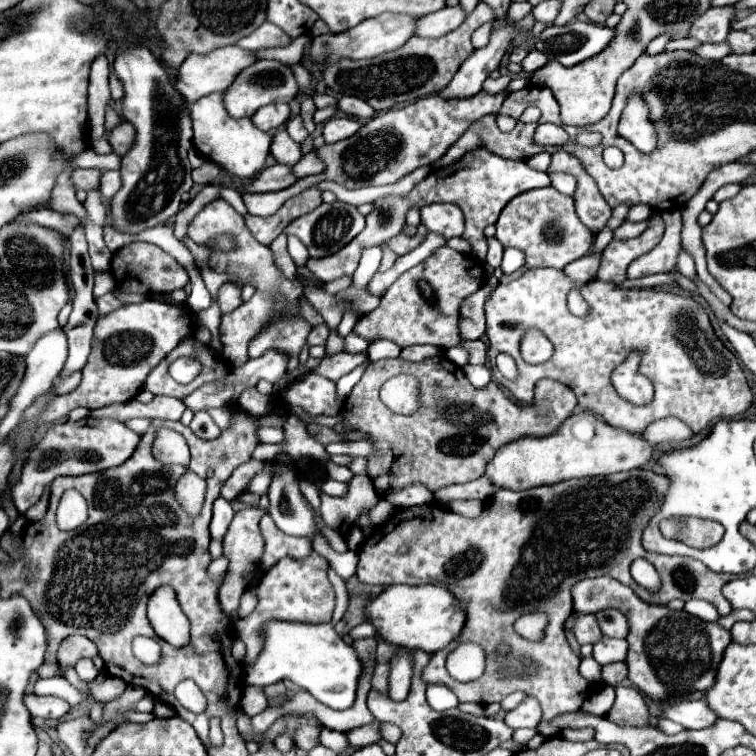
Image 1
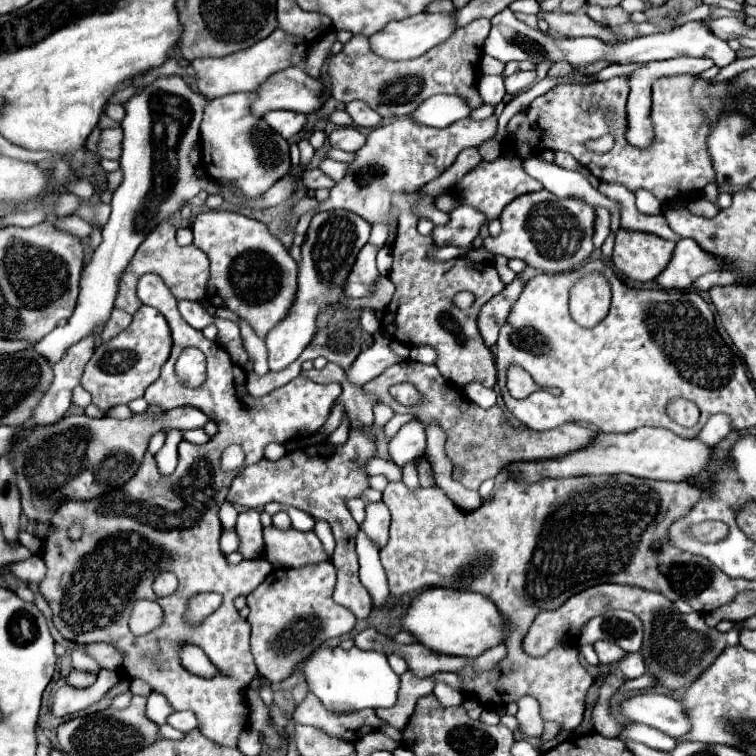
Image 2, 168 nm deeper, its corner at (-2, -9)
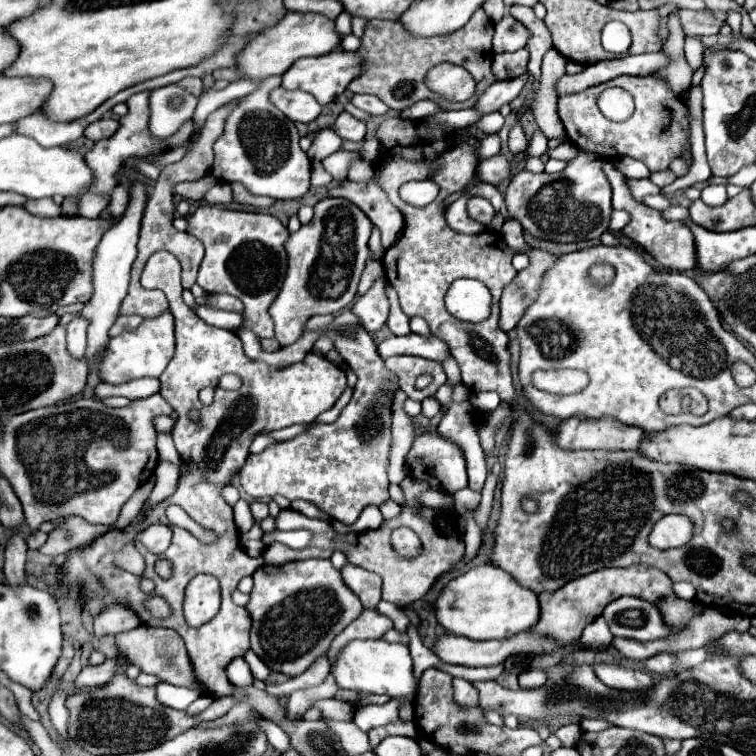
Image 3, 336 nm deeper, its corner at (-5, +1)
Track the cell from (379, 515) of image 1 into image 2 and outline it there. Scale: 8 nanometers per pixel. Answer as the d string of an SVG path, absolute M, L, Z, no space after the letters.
M366 504L366 520L360 526L376 546L384 546L388 542L388 528L390 528L390 510L386 504Z

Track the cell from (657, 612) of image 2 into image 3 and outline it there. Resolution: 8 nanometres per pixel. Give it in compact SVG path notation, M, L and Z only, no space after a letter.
M633 564L627 568L595 570L587 576L581 576L581 578L567 582L563 588L555 590L555 592L541 592L539 594L541 620L531 630L539 632L539 634L547 634L547 636L561 640L561 642L565 642L565 640L571 642L581 636L581 632L585 630L587 624L591 624L595 618L599 618L603 614L603 608L609 602L621 598L623 594L633 594L637 598L651 600L663 612L667 624L671 624L673 628L685 626L695 616L695 608L691 608L693 604L689 604L673 594L671 580L663 570L651 568L647 564Z

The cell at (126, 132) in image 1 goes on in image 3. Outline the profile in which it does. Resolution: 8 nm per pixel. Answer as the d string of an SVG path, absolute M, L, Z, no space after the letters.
M103 118L103 120L97 120L97 122L89 124L89 126L85 128L85 136L87 136L89 140L97 142L97 140L103 140L103 138L113 136L113 134L117 132L117 128L119 128L119 122L117 122L117 120Z

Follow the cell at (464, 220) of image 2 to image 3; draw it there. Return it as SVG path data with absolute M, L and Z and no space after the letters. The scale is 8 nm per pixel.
M475 196L475 198L469 200L467 210L469 210L469 216L471 216L473 220L481 222L483 226L489 226L491 220L493 220L493 216L495 216L495 210L493 210L491 202L485 200L485 198L479 198L479 196Z

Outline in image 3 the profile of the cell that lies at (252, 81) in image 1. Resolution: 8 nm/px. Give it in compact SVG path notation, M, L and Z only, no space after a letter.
M331 52L325 56L317 56L317 58L301 58L297 60L285 74L283 74L283 88L287 90L305 90L309 94L313 94L317 98L319 104L329 104L333 102L337 96L341 96L347 90L347 84L351 80L355 80L359 74L363 74L363 60L357 52Z

